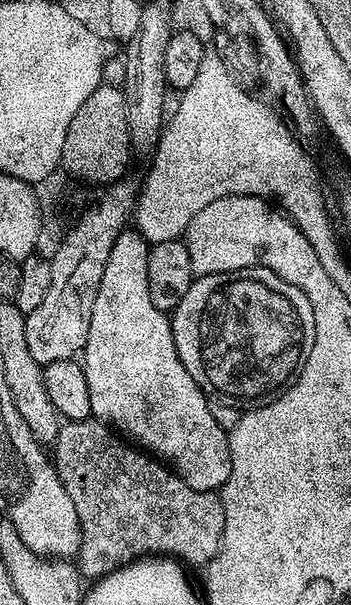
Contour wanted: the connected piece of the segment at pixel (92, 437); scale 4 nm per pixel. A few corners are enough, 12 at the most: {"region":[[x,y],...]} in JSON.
{"region":[[64,421],[56,473],[81,578],[141,559],[206,567],[219,492],[103,421]]}

